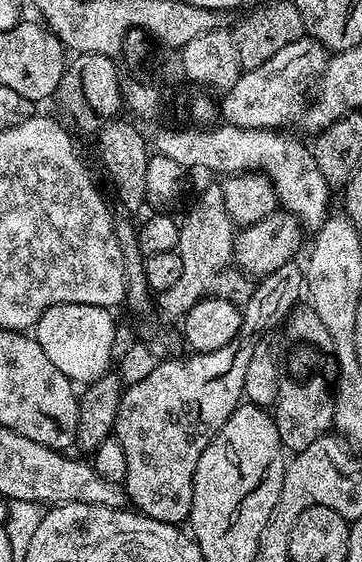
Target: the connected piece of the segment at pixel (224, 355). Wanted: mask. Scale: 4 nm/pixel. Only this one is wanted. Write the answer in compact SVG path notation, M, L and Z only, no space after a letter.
M298 262L273 269L273 273L258 280L249 305L242 308L241 329L229 345L213 349L213 353L192 354L192 359L164 358L145 381L124 390L113 435L125 449L125 490L130 506L140 515L176 525L190 520L197 461L201 461L201 453L226 425L227 418L244 402L245 373L253 349L264 342L263 334L270 327L278 328L295 310L304 291Z

